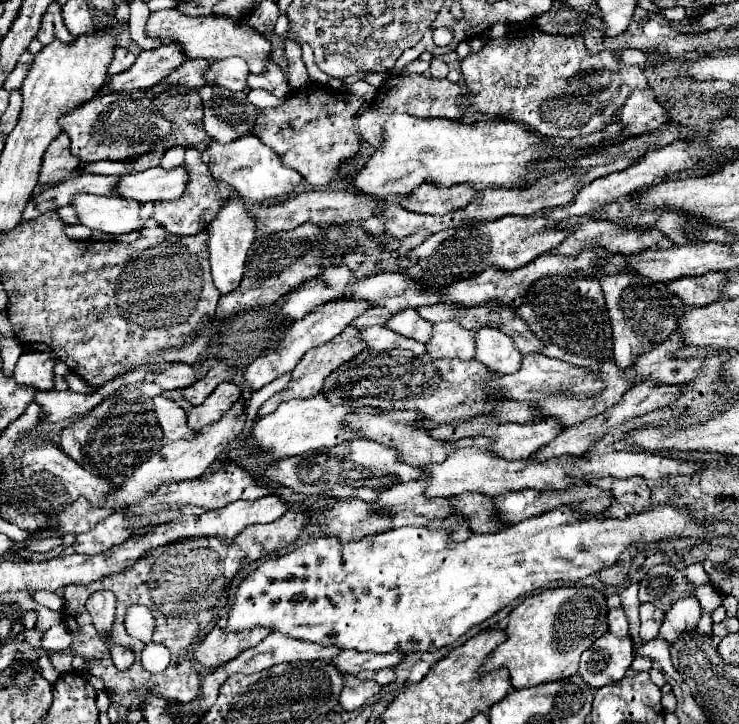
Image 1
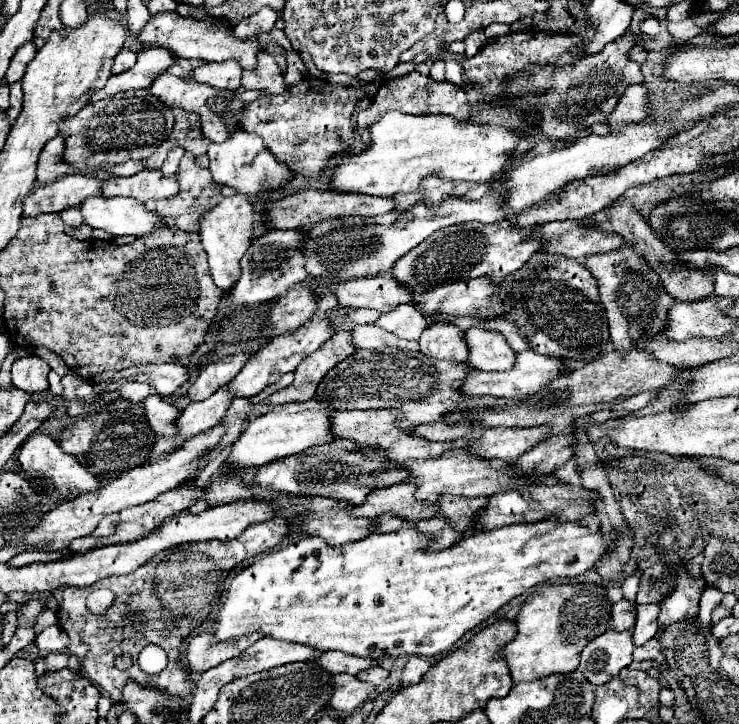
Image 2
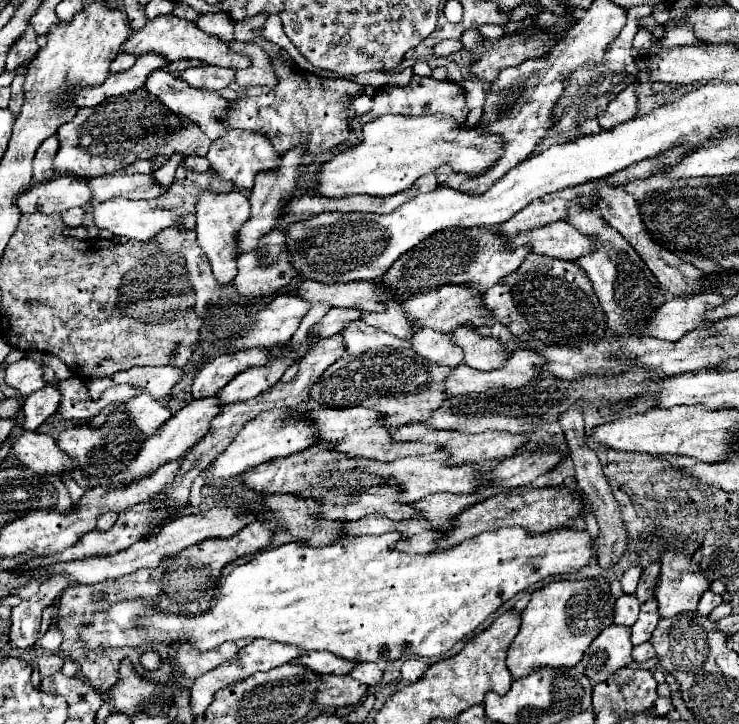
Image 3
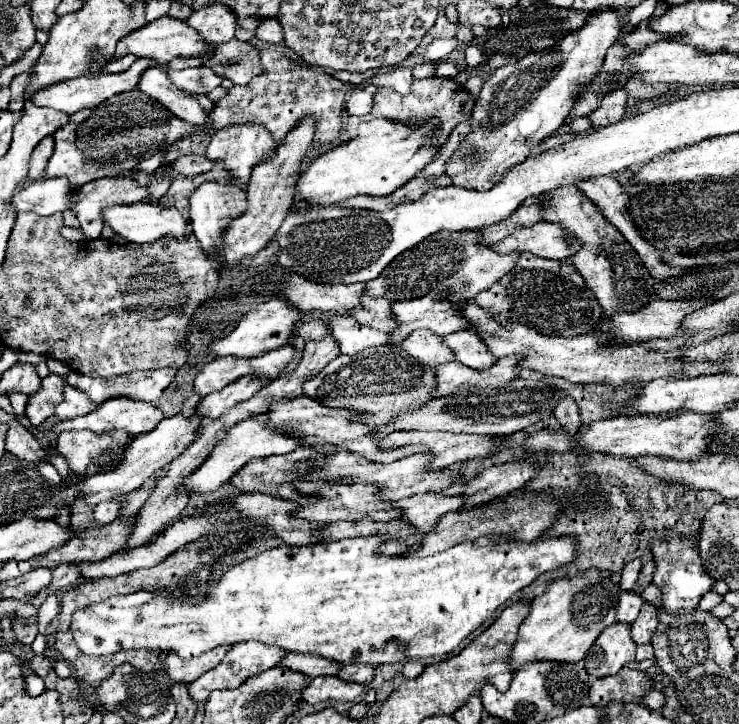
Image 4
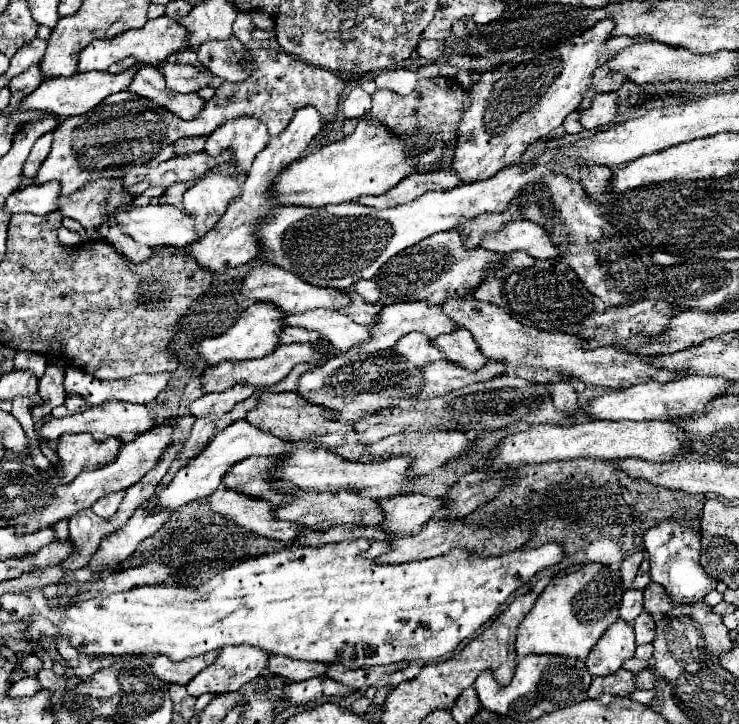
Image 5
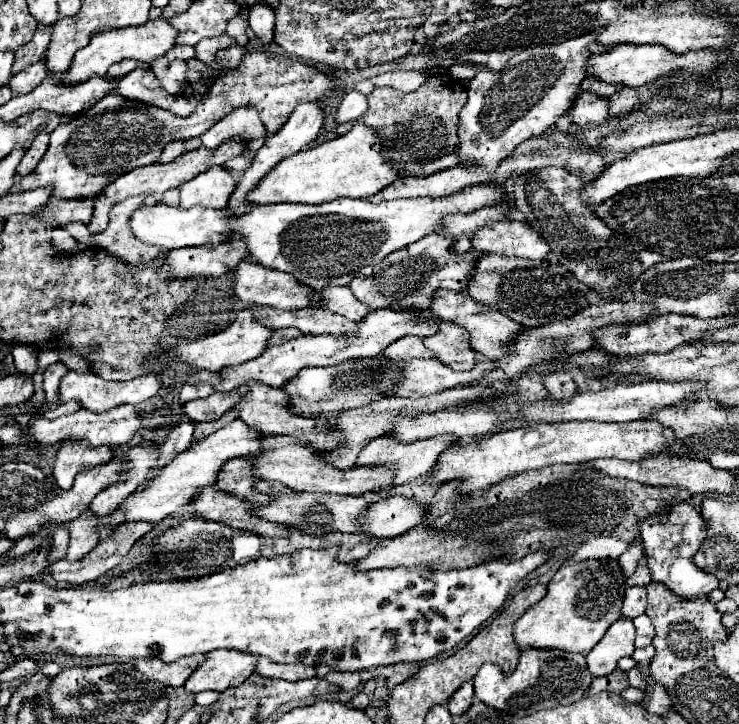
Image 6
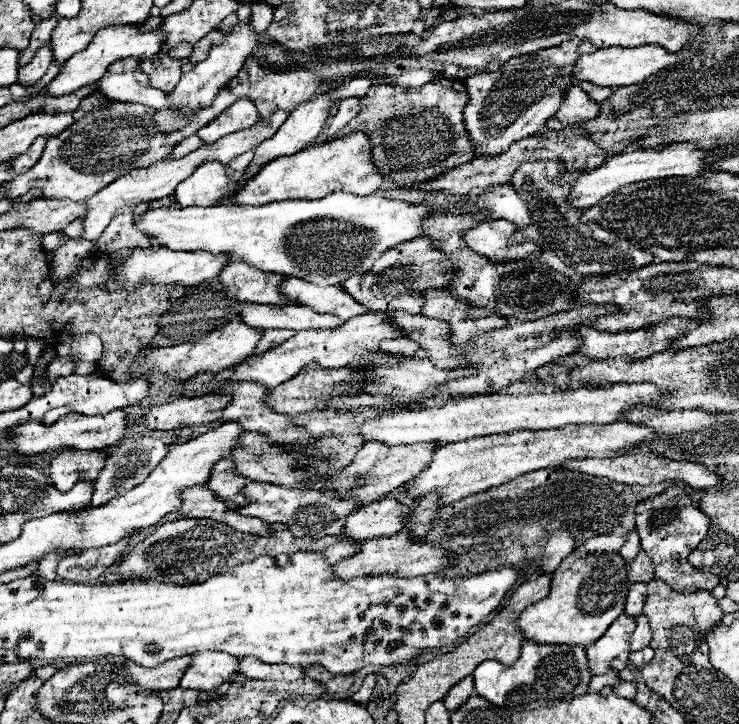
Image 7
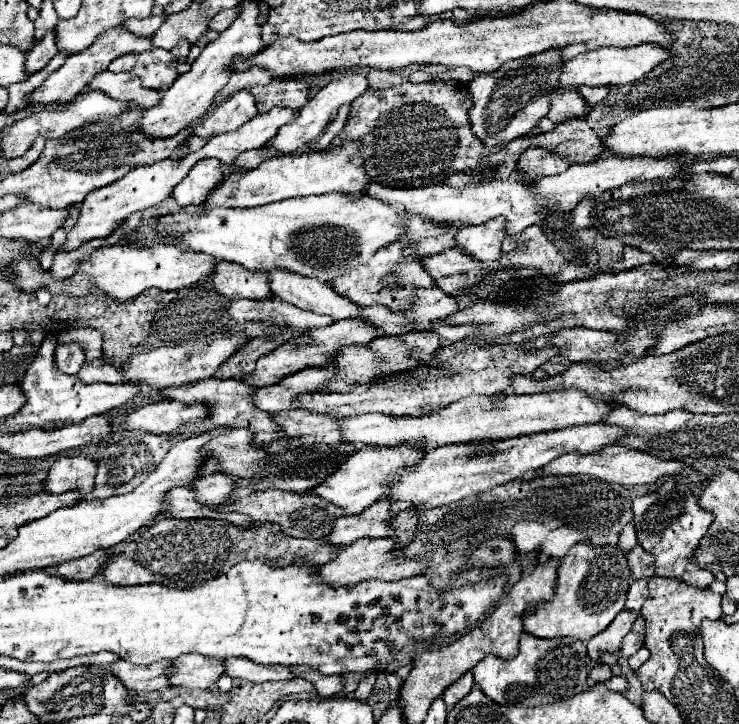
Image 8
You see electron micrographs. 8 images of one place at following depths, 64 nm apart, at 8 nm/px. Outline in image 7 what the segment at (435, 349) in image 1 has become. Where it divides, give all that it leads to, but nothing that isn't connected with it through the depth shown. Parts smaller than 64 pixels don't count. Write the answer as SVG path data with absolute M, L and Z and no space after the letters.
M398 338L398 340L388 340L388 342L380 343L380 352L384 352L386 356L390 356L392 360L400 360L400 358L425 358L425 351L418 346L418 342L410 340L410 338Z

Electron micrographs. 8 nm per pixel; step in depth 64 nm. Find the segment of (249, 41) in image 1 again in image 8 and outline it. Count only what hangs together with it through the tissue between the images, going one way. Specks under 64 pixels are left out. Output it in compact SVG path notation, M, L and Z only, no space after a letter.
M116 26L116 28L110 28L106 32L102 32L94 44L90 48L86 48L84 52L80 54L72 54L66 58L64 66L60 70L56 70L32 96L30 96L30 104L68 104L72 102L88 84L90 80L104 72L108 68L108 64L112 60L116 60L118 56L124 56L124 54L142 54L142 52L148 52L152 50L152 38L140 38L140 36L134 36L132 32L128 32L124 26Z

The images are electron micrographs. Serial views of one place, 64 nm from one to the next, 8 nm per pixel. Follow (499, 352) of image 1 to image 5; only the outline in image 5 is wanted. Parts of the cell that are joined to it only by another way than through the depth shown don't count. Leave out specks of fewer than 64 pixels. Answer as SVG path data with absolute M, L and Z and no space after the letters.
M458 328L442 336L442 352L446 352L446 360L462 364L462 368L466 370L478 370L488 362L488 358L480 352L480 346L466 328Z

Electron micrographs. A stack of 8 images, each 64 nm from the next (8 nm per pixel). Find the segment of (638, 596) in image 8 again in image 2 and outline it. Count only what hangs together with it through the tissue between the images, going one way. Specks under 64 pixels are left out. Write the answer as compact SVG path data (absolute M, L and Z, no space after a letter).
M620 600L612 606L612 630L618 632L632 630L634 622L636 622L636 612L628 600Z

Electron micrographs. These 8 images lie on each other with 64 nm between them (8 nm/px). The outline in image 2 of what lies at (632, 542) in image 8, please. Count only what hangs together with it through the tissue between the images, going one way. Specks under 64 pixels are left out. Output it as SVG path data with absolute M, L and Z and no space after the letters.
M628 576L622 584L622 592L624 592L624 598L630 602L630 604L636 604L636 592L638 592L638 576Z

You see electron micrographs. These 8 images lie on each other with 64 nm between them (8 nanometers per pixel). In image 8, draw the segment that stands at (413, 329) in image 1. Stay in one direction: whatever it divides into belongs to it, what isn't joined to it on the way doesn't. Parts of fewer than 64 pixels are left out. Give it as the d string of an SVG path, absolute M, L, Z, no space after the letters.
M270 270L270 288L276 298L316 314L330 314L338 320L354 318L362 312L358 304L340 296L330 284L320 284L314 278L302 278L294 272Z

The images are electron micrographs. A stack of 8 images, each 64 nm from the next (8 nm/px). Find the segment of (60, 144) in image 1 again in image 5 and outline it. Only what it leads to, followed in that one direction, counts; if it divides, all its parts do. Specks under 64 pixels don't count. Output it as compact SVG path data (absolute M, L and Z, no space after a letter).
M50 132L44 134L44 136L40 136L40 138L36 140L36 144L34 144L34 148L32 148L32 152L30 152L28 160L26 160L24 176L28 176L28 178L34 178L34 176L36 176L40 164L46 160L46 156L48 156L48 152L50 152L50 146L52 146L52 134L50 134Z

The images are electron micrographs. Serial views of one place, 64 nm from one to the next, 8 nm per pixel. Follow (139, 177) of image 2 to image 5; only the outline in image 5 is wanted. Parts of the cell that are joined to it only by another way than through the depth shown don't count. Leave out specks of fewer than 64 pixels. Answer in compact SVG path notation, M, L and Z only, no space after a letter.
M100 178L70 196L62 196L60 212L62 216L78 220L82 228L90 234L90 238L96 238L102 216L108 216L118 206L128 204L134 198L136 196L126 192L126 188L122 186L122 178Z

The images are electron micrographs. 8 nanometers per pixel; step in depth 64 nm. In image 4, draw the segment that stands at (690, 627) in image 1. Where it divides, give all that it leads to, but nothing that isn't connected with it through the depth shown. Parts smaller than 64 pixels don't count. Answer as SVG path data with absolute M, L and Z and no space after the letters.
M668 534L666 540L656 540L654 542L652 554L654 554L654 562L656 562L654 584L662 590L662 610L672 614L672 612L678 612L678 610L698 608L700 598L708 590L712 590L714 580L704 572L696 546L682 540L682 536Z

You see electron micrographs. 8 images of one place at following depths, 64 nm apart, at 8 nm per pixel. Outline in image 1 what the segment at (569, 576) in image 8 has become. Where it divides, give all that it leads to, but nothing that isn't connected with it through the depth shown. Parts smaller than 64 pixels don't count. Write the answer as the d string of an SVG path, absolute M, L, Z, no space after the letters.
M552 588L528 596L510 612L506 642L486 658L482 672L508 668L514 690L570 678L578 672L580 654L608 632L606 612L606 598L594 588Z

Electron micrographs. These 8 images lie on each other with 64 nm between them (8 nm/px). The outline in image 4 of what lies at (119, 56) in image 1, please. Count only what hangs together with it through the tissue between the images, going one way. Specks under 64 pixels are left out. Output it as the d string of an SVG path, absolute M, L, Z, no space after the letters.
M124 56L124 58L112 60L112 62L106 66L106 72L122 72L122 70L128 70L134 60L136 60L134 56Z

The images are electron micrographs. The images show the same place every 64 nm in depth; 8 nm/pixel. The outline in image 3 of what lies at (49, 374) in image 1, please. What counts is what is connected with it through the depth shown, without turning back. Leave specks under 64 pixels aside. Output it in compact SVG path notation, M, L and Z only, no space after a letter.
M22 358L6 368L6 384L16 388L22 396L30 396L32 392L46 386L42 378L42 364L32 358Z

